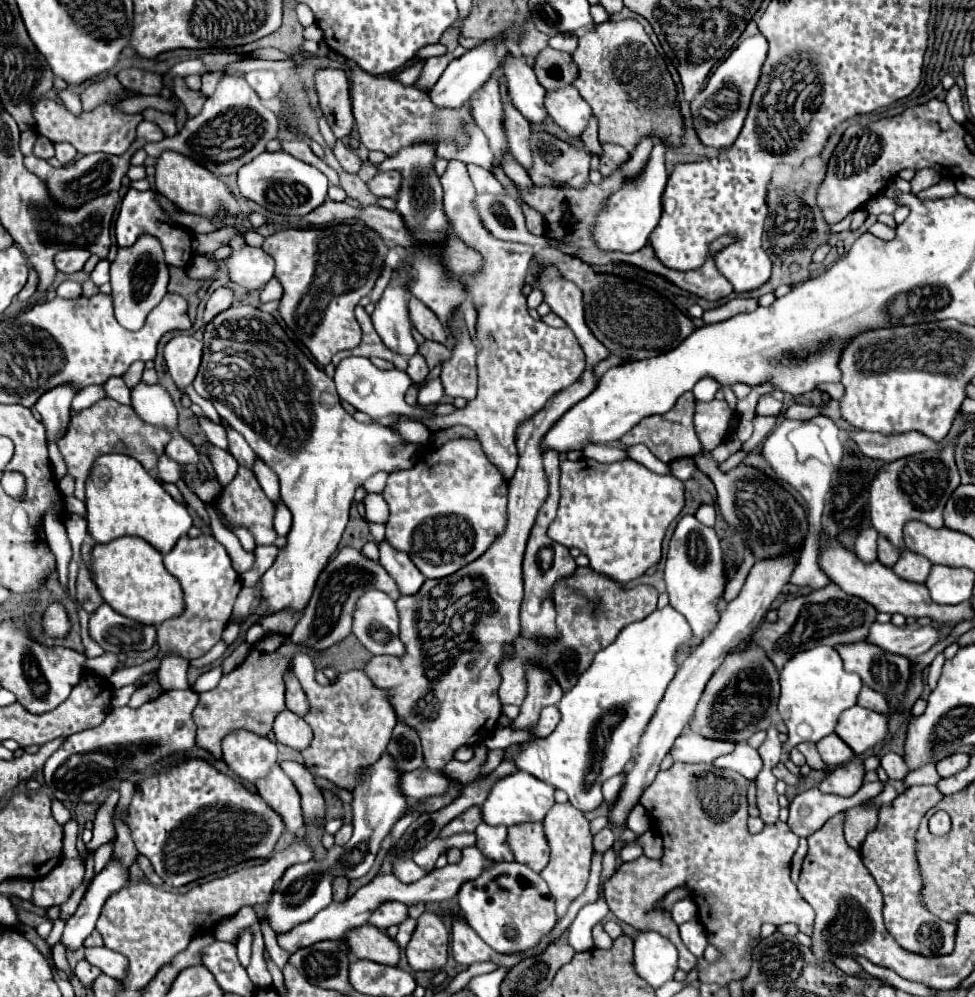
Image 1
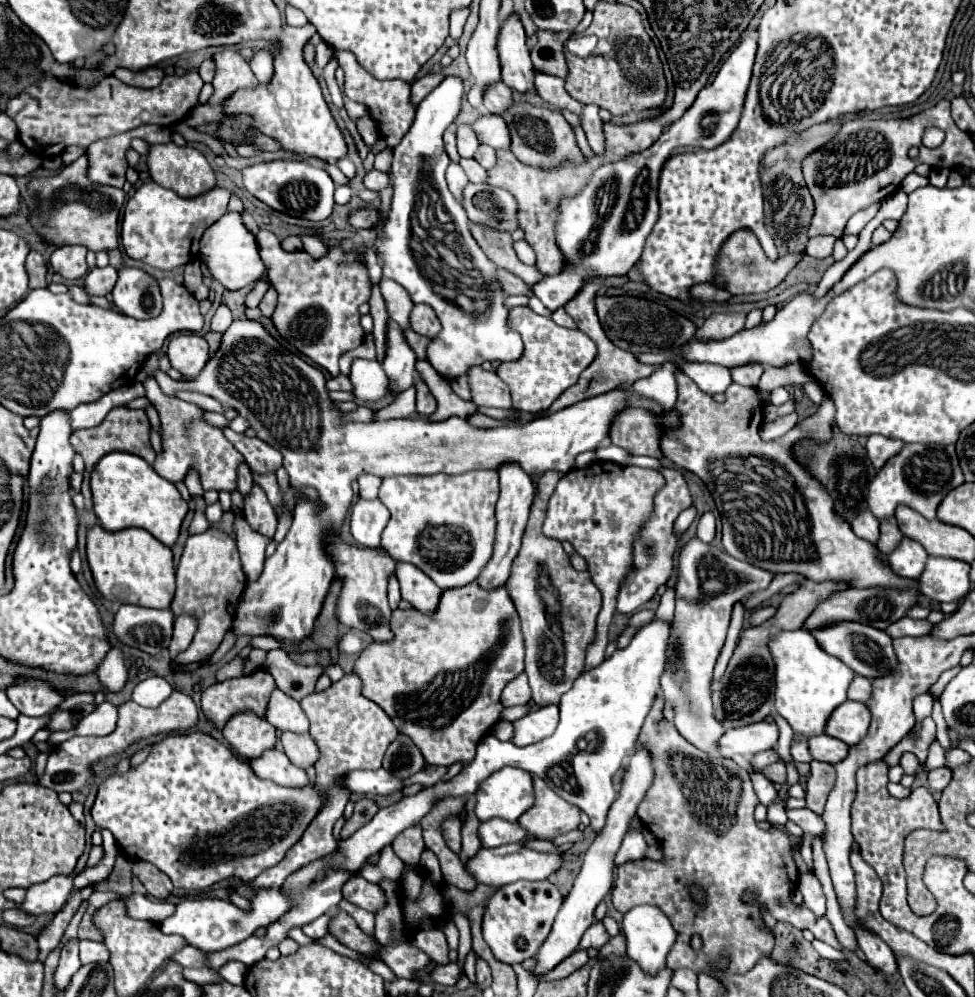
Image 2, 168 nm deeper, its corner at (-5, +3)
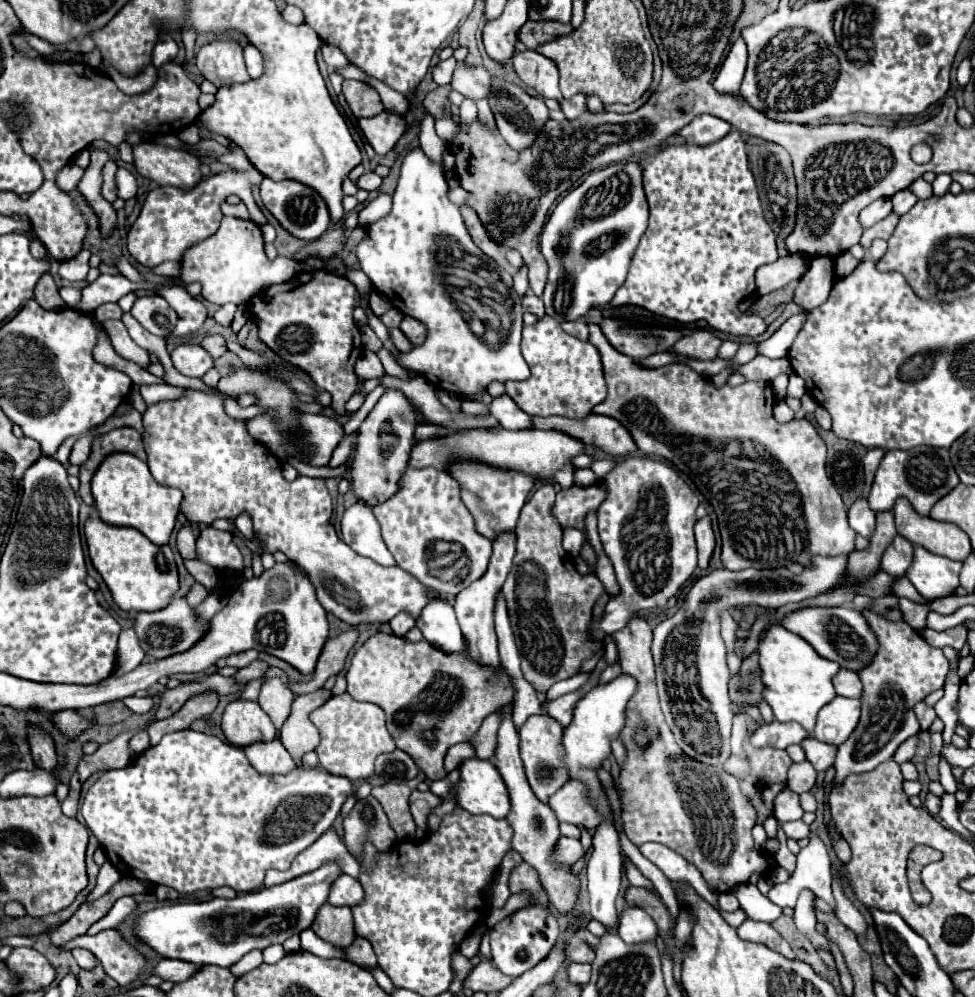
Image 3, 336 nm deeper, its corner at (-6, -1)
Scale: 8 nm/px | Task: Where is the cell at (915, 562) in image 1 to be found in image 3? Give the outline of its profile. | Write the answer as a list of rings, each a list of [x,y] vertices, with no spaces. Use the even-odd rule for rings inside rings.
[[[897,535],[887,545],[887,549],[883,551],[883,555],[881,555],[881,567],[887,569],[887,571],[891,571],[891,575],[903,577],[905,571],[907,571],[907,567],[911,565],[911,547],[913,547],[913,543],[909,543],[907,539],[903,539],[903,537]]]

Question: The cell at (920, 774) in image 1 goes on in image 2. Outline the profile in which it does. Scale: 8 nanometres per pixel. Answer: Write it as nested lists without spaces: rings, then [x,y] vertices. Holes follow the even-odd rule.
[[[934,741],[930,745],[930,751],[928,751],[928,759],[926,763],[922,765],[922,771],[930,771],[934,767],[944,767],[946,765],[946,759],[944,759],[944,749],[940,747],[938,741]]]

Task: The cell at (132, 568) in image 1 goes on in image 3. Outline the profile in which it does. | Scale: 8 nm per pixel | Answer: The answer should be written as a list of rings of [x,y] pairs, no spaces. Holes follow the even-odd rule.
[[[101,519],[85,521],[85,541],[93,567],[99,571],[115,603],[123,611],[157,611],[167,607],[179,589],[179,577],[169,545],[155,545],[137,529],[117,527]]]

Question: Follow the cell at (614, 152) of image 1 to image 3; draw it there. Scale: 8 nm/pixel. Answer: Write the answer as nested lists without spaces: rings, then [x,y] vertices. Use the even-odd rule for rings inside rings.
[[[573,95],[571,99],[559,101],[559,105],[561,105],[561,111],[563,111],[563,115],[565,115],[567,119],[577,119],[577,117],[587,109],[587,105],[585,105],[585,95]]]

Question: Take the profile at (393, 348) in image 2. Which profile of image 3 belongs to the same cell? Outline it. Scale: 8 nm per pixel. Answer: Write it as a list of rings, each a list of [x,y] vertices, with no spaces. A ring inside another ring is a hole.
[[[385,391],[379,403],[373,407],[369,417],[363,421],[357,437],[357,447],[351,459],[351,491],[369,507],[375,507],[399,491],[399,481],[409,467],[409,455],[413,447],[415,415],[409,407],[407,397],[401,391]]]

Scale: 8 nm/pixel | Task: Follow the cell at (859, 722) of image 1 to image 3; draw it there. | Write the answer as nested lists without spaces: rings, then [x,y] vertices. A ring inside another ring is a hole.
[[[835,697],[819,711],[813,737],[823,743],[839,745],[851,735],[855,723],[859,723],[859,699]]]

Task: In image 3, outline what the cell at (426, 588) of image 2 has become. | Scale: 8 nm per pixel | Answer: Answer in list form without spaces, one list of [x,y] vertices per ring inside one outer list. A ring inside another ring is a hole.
[[[433,599],[423,609],[417,619],[417,627],[423,631],[425,639],[445,651],[445,653],[461,653],[463,651],[463,635],[459,631],[459,623],[455,619],[455,611],[447,601]]]

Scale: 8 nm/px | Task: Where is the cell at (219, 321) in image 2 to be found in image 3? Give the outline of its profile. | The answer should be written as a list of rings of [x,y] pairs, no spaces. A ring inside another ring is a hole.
[[[207,335],[207,337],[203,339],[201,347],[205,347],[207,353],[209,353],[213,359],[219,359],[219,357],[227,351],[227,347],[225,347],[225,339],[223,339],[221,335]]]

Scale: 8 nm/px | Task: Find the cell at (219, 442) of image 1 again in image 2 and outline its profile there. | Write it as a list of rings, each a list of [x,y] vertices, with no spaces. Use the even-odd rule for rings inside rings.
[[[240,463],[238,465],[238,489],[242,495],[246,495],[250,491],[250,485],[252,485],[252,471],[248,465]]]

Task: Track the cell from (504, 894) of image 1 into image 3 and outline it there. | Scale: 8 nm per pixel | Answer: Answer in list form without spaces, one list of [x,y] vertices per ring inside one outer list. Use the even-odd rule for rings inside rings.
[[[539,905],[523,907],[519,911],[511,913],[507,919],[499,921],[491,929],[493,963],[505,975],[519,977],[525,971],[533,969],[537,963],[541,963],[551,953],[551,949],[555,947],[555,943],[559,941],[559,937],[561,937],[559,927],[557,927],[557,923],[555,923],[555,919],[553,919],[553,915],[549,911],[545,911]]]

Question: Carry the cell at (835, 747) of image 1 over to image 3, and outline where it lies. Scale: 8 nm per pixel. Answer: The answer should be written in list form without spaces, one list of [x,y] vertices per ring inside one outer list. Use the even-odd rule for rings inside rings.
[[[813,737],[805,739],[801,747],[805,751],[805,759],[815,767],[815,771],[827,771],[833,765],[835,755],[837,755],[837,747],[831,747]]]

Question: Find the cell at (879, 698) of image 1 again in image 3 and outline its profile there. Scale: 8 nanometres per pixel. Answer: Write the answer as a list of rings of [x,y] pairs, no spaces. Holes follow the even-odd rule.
[[[851,669],[837,671],[837,675],[833,677],[833,687],[835,687],[837,695],[841,695],[841,697],[859,697],[861,689],[863,689],[857,673]]]

